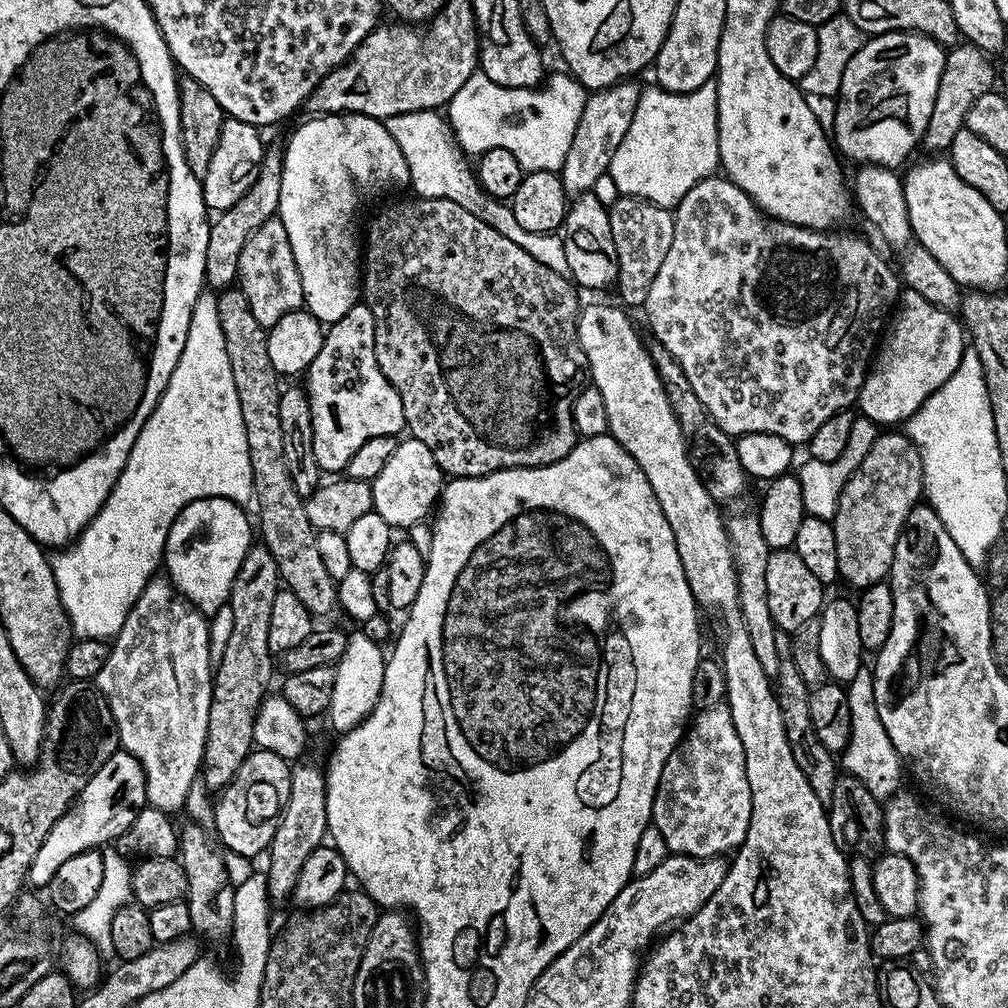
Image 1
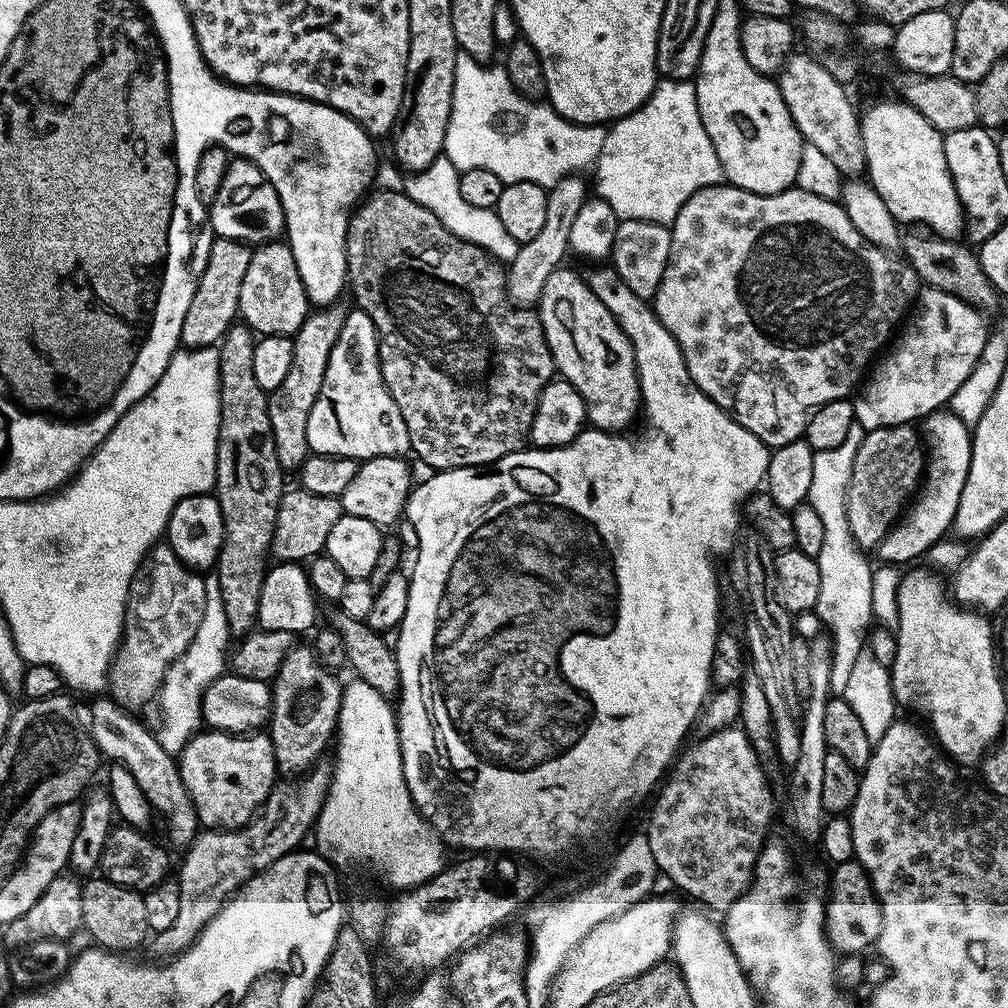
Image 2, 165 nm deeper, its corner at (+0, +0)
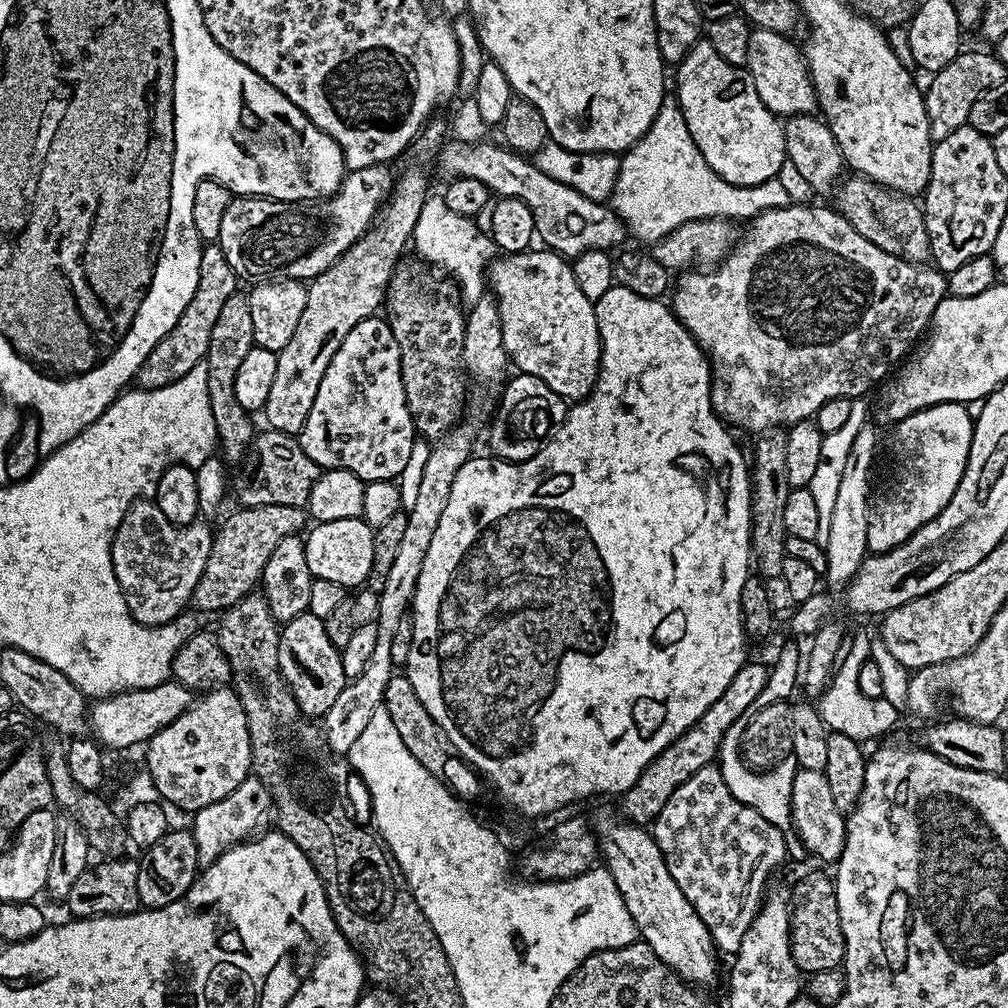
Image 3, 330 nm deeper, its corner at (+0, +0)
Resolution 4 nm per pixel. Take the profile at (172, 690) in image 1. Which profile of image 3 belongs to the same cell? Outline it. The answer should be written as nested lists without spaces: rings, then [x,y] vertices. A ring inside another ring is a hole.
[[[151,499],[135,500],[126,510],[122,522],[112,539],[112,565],[114,574],[124,591],[129,614],[143,626],[168,626],[177,615],[189,607],[194,586],[198,586],[198,578],[202,578],[202,570],[206,570],[206,558],[210,558],[213,529],[201,522],[191,524],[175,524],[158,510]]]

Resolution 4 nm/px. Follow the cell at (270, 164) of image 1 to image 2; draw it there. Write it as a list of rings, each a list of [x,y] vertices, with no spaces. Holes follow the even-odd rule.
[[[225,236],[213,239],[210,254],[206,258],[206,270],[202,270],[194,298],[190,298],[190,310],[186,310],[186,318],[182,318],[180,342],[185,349],[210,348],[223,341],[224,335],[237,319],[242,278],[246,278],[252,254],[253,249],[241,240],[231,240]]]

